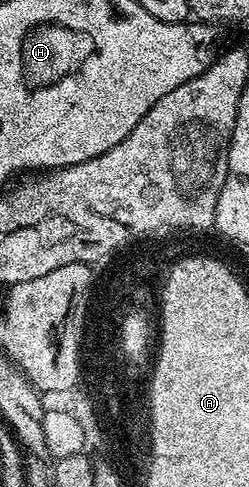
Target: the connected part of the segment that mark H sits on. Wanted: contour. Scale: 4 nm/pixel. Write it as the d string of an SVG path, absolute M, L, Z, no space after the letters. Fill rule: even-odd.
M48 18L48 22L32 22L32 26L25 30L24 38L20 38L20 50L16 50L16 66L20 66L24 98L28 98L28 94L40 94L40 90L52 90L52 86L60 86L60 82L84 74L88 58L96 58L96 38L92 38L92 30L80 30L78 26L68 26L68 22L56 22L56 18Z

